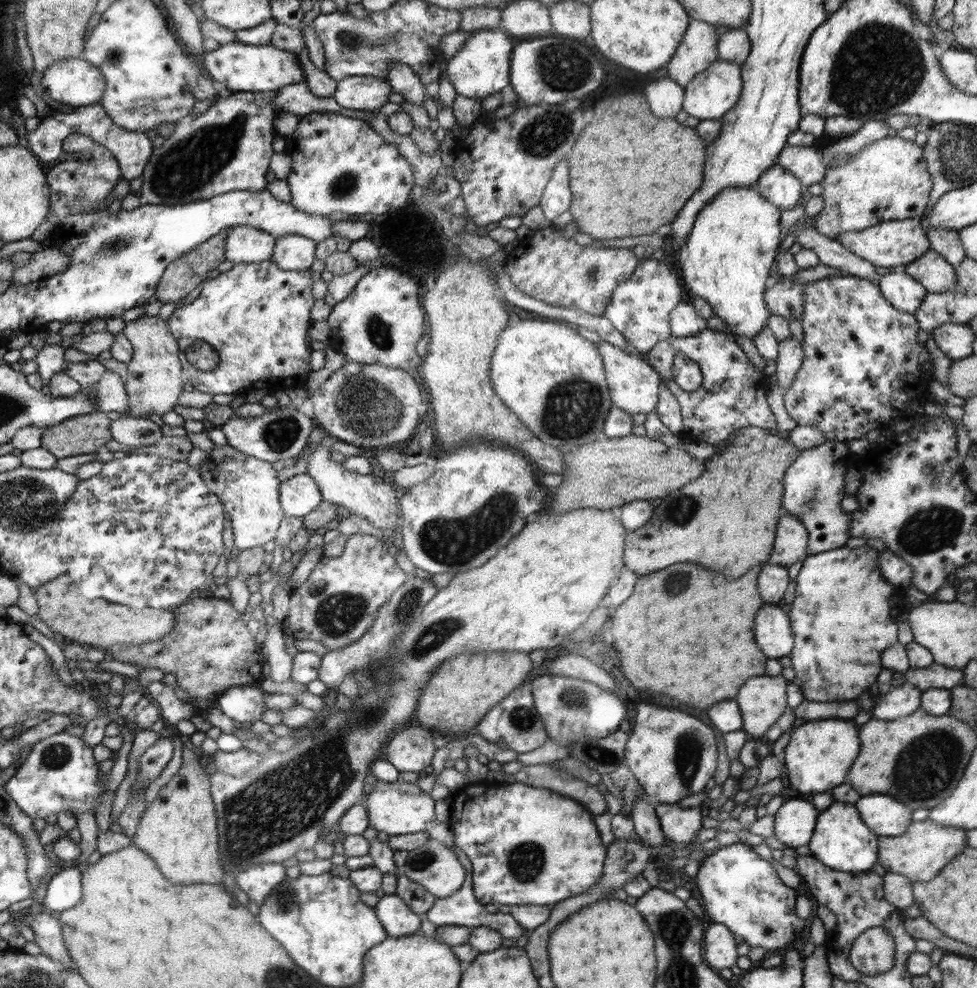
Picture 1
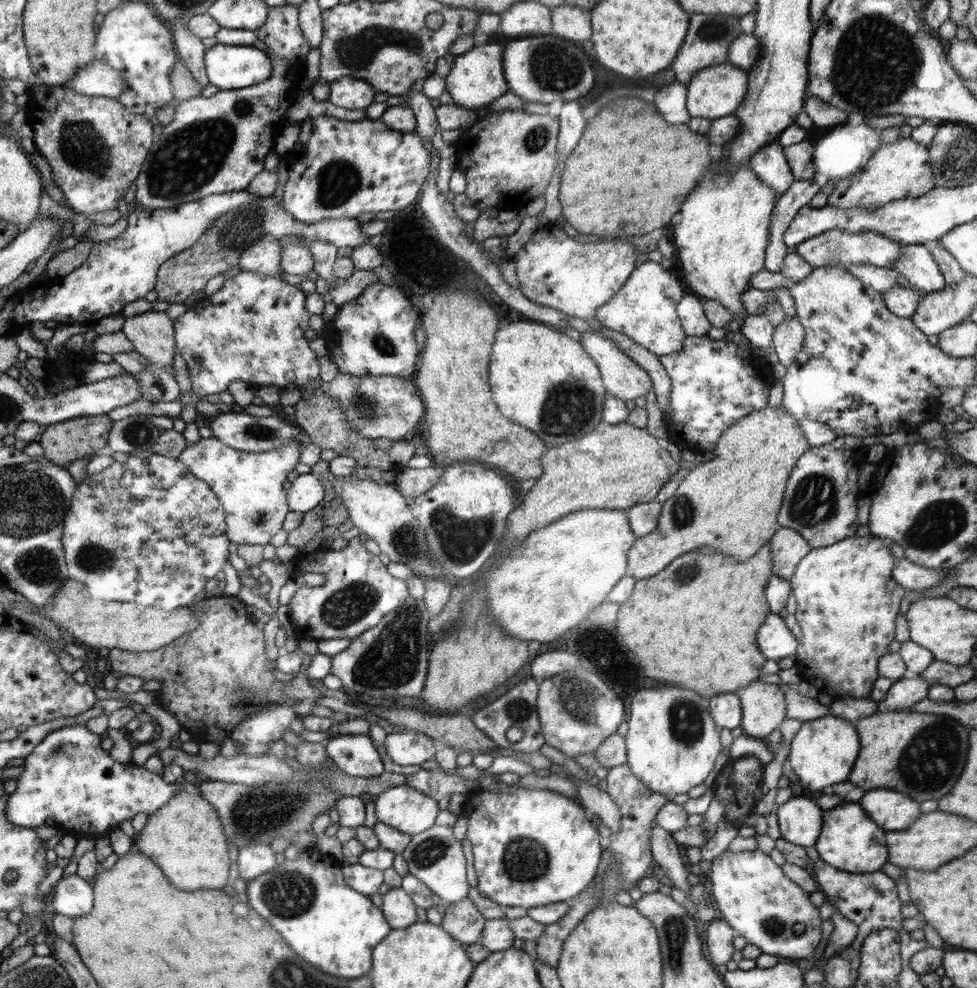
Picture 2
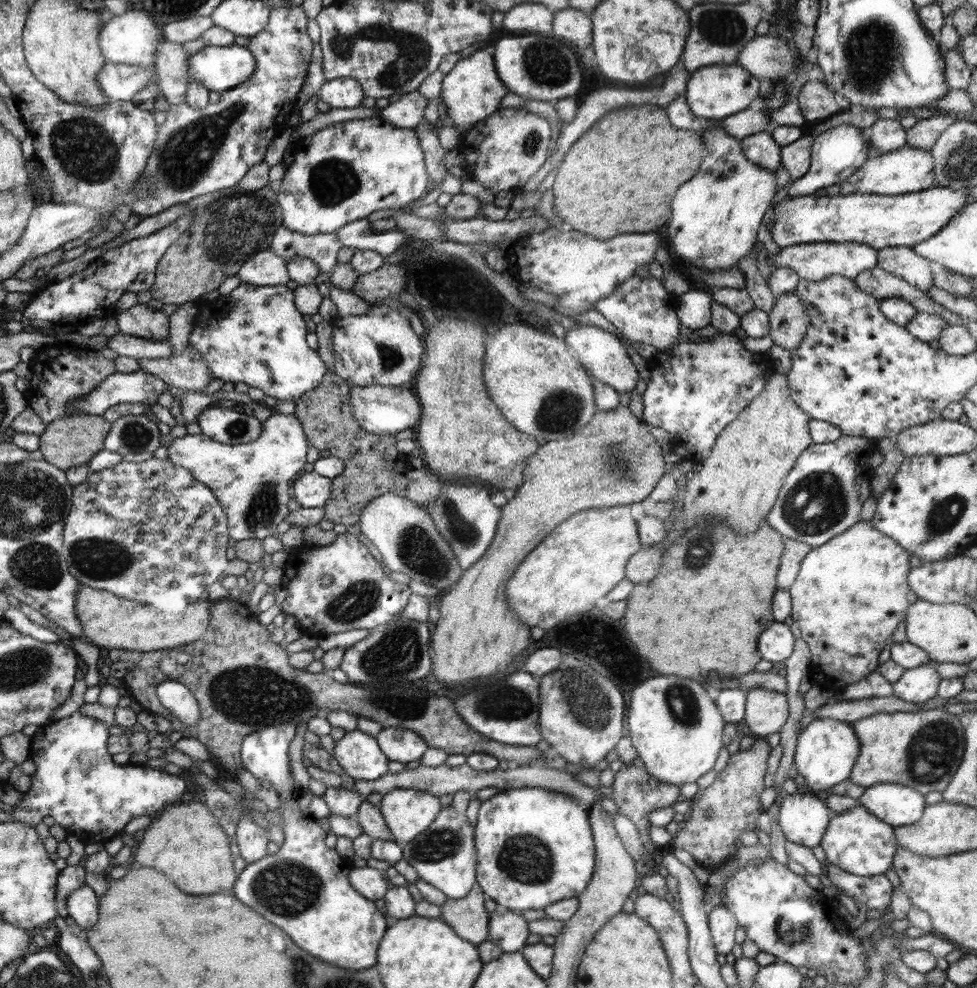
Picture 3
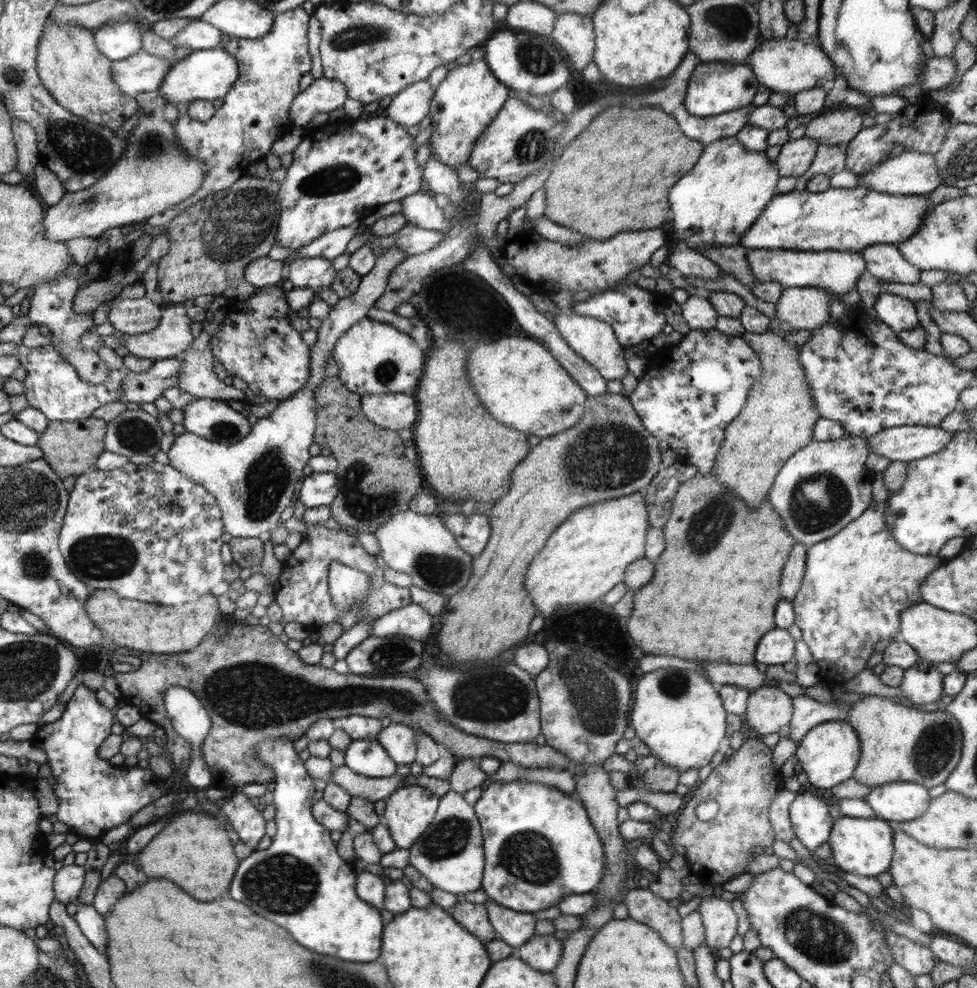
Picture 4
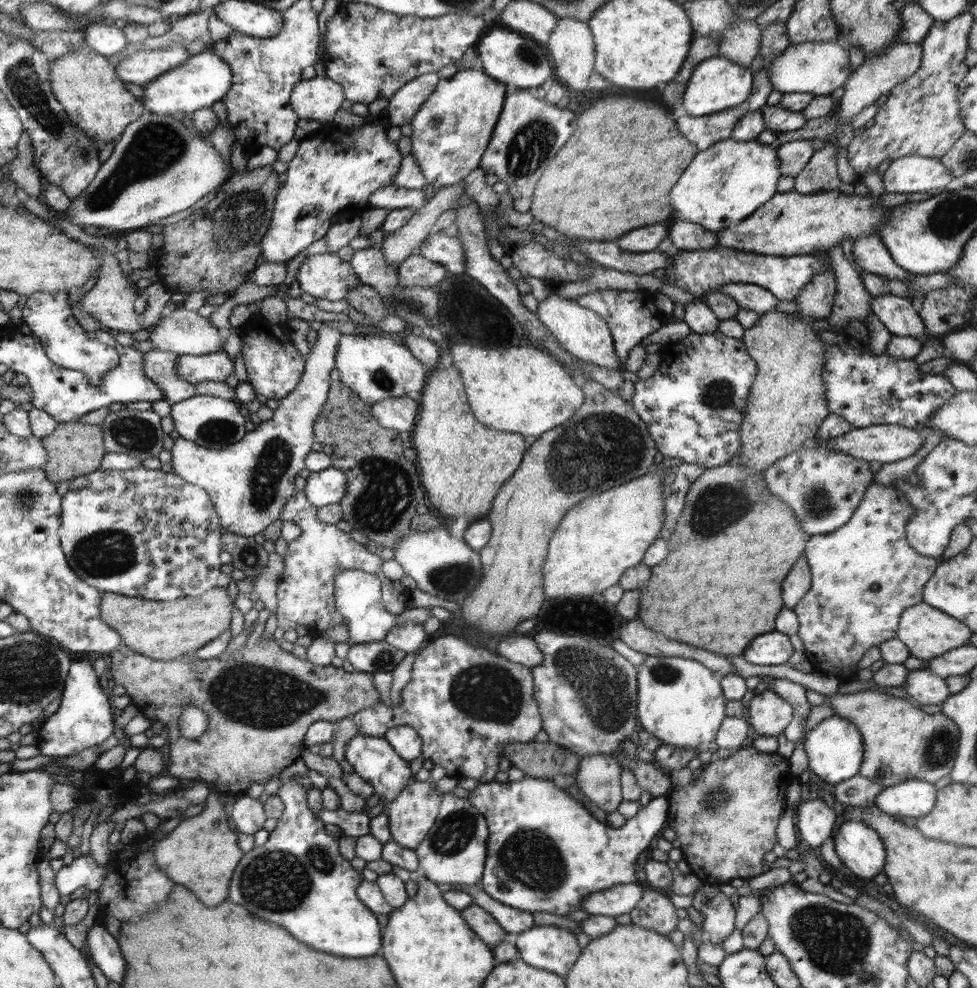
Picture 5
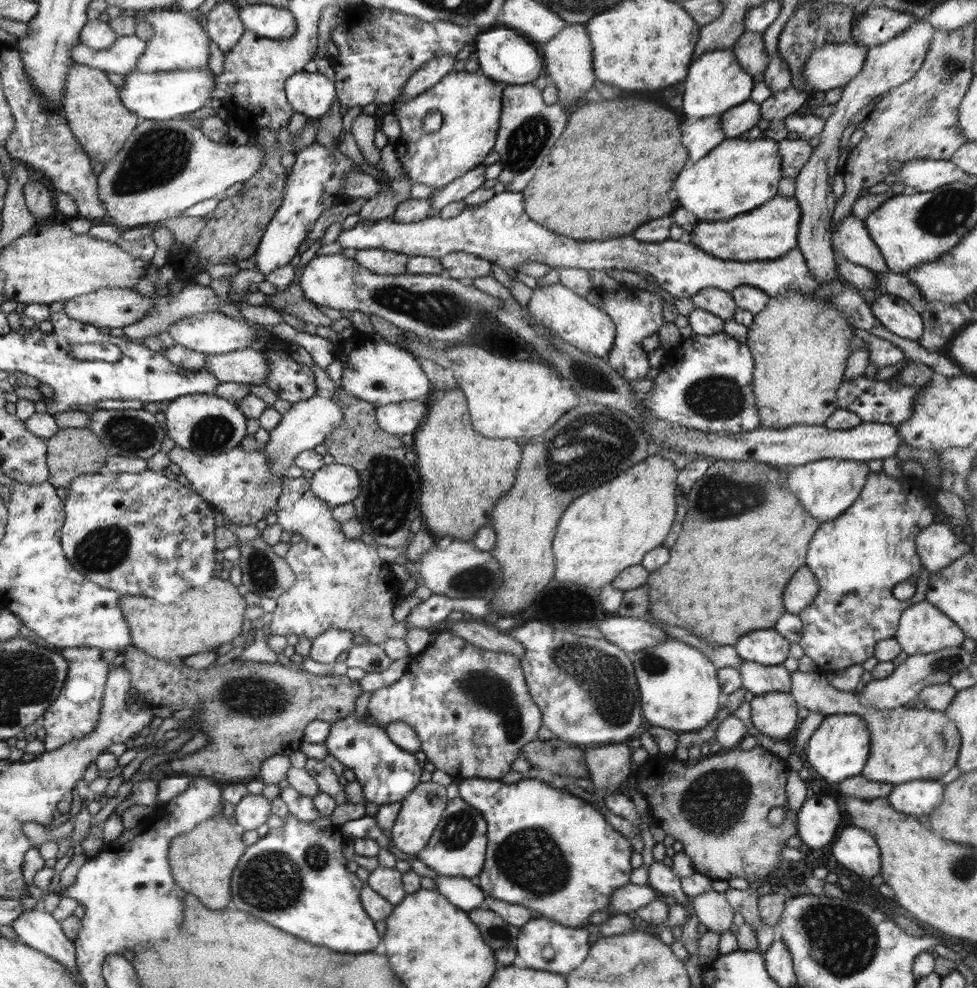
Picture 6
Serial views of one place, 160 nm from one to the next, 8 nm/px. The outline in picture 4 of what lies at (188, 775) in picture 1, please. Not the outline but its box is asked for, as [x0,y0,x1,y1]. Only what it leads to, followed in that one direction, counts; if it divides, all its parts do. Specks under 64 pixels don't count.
[136,810,238,902]

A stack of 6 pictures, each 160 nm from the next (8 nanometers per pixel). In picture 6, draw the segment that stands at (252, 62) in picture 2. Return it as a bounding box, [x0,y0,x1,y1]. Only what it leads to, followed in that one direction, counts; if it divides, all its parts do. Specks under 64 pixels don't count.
[120,68,216,121]

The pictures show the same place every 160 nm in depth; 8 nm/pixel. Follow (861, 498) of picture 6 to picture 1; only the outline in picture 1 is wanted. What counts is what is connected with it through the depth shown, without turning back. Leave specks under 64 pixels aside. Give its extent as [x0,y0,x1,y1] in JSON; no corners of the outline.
[787,544,905,702]

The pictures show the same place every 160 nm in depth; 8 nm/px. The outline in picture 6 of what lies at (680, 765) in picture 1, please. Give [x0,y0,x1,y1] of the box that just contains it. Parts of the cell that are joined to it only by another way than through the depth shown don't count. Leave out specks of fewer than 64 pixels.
[628,637,723,734]

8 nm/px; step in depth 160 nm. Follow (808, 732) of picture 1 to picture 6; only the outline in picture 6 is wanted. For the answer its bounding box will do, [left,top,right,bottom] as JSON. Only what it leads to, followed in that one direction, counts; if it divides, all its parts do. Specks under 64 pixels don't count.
[804,714,871,782]

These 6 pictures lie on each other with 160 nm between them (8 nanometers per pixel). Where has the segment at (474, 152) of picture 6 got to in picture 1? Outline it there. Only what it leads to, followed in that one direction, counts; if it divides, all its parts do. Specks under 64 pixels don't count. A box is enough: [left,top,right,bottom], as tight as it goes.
[446,28,514,101]

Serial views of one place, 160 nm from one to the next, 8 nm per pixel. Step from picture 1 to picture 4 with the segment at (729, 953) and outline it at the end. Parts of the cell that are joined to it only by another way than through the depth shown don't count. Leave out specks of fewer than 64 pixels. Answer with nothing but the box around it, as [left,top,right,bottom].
[697,894,738,950]

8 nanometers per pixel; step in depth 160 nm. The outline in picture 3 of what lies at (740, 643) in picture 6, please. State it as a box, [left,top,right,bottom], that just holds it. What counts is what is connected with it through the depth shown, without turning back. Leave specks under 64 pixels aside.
[758,621,795,663]

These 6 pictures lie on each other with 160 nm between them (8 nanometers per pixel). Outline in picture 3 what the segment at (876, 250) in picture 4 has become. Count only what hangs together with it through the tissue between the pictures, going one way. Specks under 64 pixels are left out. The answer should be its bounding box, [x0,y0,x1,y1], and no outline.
[877,247,934,292]

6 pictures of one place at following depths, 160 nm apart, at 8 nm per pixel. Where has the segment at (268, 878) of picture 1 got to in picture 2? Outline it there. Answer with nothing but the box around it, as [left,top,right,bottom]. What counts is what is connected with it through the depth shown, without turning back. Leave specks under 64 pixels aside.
[238,842,276,881]

